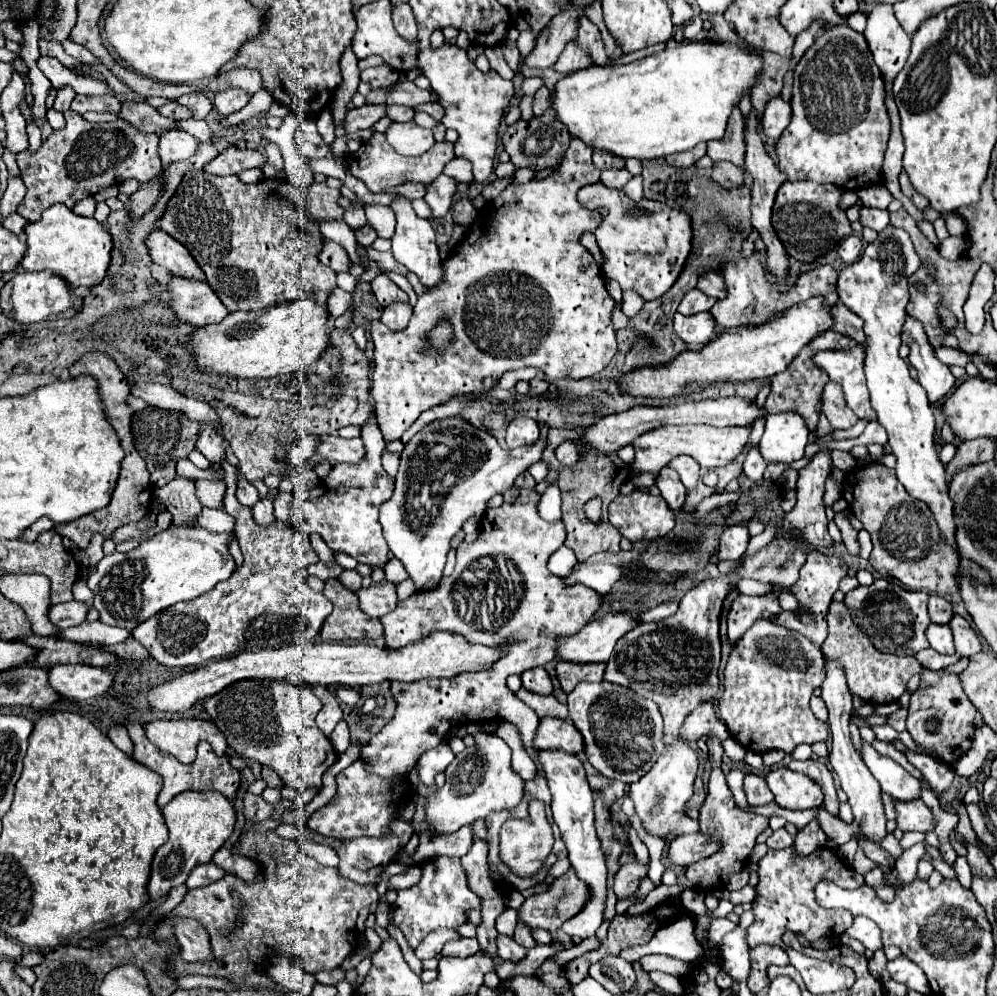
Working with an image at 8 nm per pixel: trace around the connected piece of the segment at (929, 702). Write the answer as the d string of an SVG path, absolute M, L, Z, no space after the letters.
M922 670L920 686L910 698L908 732L920 748L932 752L938 760L952 766L960 756L964 756L972 748L974 714L976 708L964 694L958 674L946 670Z

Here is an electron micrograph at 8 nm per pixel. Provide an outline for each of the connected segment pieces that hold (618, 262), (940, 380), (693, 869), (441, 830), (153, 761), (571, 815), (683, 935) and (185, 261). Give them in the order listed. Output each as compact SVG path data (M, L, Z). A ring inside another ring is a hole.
M602 182L584 186L578 192L578 202L586 208L610 208L610 214L596 230L596 242L606 256L606 264L602 266L606 278L616 280L622 290L636 290L644 300L654 300L666 294L682 272L686 258L692 250L690 214L646 198L636 204L622 190L606 188L602 186ZM630 210L646 212L634 216Z
M906 318L906 324L902 328L902 342L910 346L908 360L918 370L918 382L926 390L928 402L940 404L956 382L950 368L934 356L934 350L918 320Z
M708 734L706 744L708 744L708 752L710 752L708 760L712 764L712 776L710 776L710 782L708 782L708 796L706 796L702 808L700 808L698 822L700 822L700 832L702 834L720 838L722 850L718 854L712 854L710 858L704 858L704 860L698 860L698 862L686 866L686 878L692 884L692 888L714 890L714 888L726 888L730 874L746 868L748 854L756 844L756 836L768 826L768 818L766 816L754 816L754 814L742 812L742 810L736 808L736 802L732 798L732 792L730 792L730 788L726 784L726 778L724 778L724 772L720 768L722 754L724 754L724 750L720 746L720 738L716 734Z
M482 730L476 736L476 746L456 754L454 762L446 768L446 784L436 788L432 796L424 796L426 816L422 822L412 822L414 834L444 836L472 824L478 818L486 818L492 812L514 810L522 800L524 780L510 768L510 754L512 750L502 738ZM474 762L482 762L482 768L474 768Z
M128 724L128 734L130 734L132 742L134 742L134 756L132 758L136 762L148 766L156 774L160 774L162 780L164 780L162 790L158 794L158 806L160 808L166 806L176 794L180 794L184 790L200 790L200 792L202 790L218 790L228 800L234 798L234 792L236 792L236 788L240 784L240 772L228 764L228 756L222 756L222 758L214 756L214 752L208 742L202 741L199 743L197 747L197 758L192 764L182 764L174 756L162 754L158 748L154 748L154 744L146 738L144 728L140 724Z
M538 750L538 764L544 770L544 776L548 780L548 788L552 792L552 816L554 822L560 828L562 840L568 848L568 860L574 866L578 878L582 878L590 886L590 902L578 912L570 922L564 922L562 930L569 936L577 936L587 939L596 934L596 930L602 924L602 902L606 900L606 864L604 856L600 850L600 842L596 838L596 828L594 828L594 800L592 800L592 790L586 782L586 772L578 756L568 754L564 750Z
M688 916L678 918L678 922L672 922L670 926L660 928L646 946L624 948L618 956L632 964L632 962L638 962L646 954L666 954L666 956L674 956L678 960L684 960L686 964L696 966L702 960L704 950L694 938L692 918Z
M156 230L156 234L152 234L148 238L148 248L150 248L152 260L156 264L164 266L174 276L188 278L188 280L204 280L206 278L202 274L200 266L190 256L190 252L180 242L170 238L166 232Z

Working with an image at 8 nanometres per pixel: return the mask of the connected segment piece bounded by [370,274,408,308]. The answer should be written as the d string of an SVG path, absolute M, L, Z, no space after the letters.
M378 274L370 282L370 286L372 286L372 292L374 292L374 296L382 308L386 308L394 302L408 302L408 294L404 290L400 290L386 274Z

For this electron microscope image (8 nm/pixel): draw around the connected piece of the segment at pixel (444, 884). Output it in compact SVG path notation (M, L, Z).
M442 856L424 864L422 880L414 888L398 890L398 898L394 902L394 924L402 930L408 946L414 950L434 928L458 928L464 924L466 910L480 910L480 898L470 892L460 860Z

